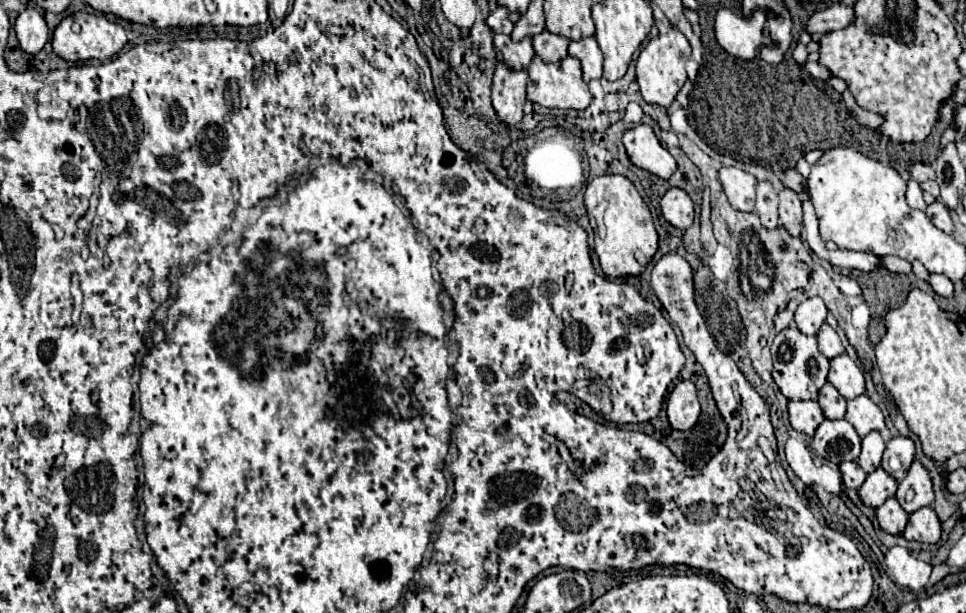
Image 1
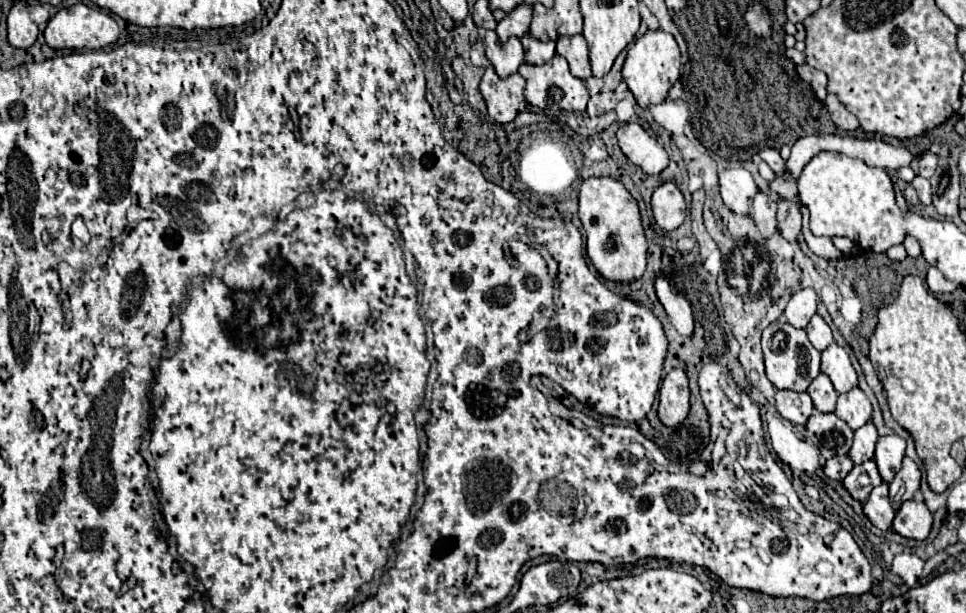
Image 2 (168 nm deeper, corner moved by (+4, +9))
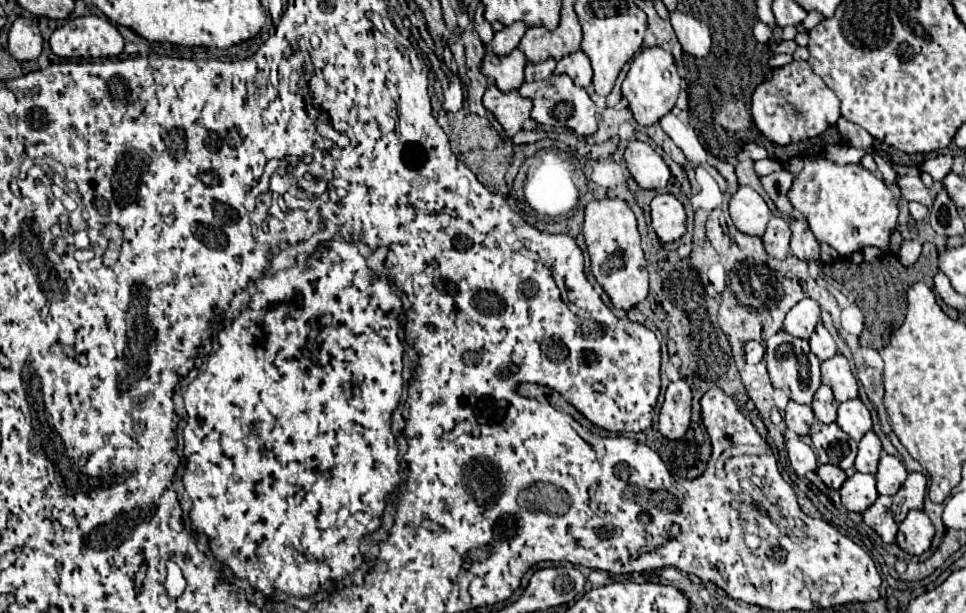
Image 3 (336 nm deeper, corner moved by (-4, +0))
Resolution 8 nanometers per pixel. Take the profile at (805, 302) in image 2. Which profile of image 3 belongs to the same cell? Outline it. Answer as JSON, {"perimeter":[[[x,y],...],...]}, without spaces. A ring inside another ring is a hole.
{"perimeter":[[[806,297],[786,313],[784,331],[800,339],[810,339],[818,321],[820,321],[820,305],[814,299]]]}

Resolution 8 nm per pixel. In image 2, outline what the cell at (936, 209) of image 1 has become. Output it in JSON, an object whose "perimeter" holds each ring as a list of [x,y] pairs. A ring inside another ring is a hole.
{"perimeter":[[[916,176],[914,182],[912,182],[912,186],[918,190],[920,202],[924,206],[930,206],[932,204],[932,186],[930,186],[930,182],[926,178],[922,178],[922,176]]]}

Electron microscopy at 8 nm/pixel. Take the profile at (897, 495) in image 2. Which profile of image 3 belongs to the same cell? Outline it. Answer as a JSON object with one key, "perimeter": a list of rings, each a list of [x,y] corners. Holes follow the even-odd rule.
{"perimeter":[[[908,473],[900,491],[892,497],[892,513],[894,521],[900,523],[908,511],[922,509],[926,495],[926,477],[922,473]]]}

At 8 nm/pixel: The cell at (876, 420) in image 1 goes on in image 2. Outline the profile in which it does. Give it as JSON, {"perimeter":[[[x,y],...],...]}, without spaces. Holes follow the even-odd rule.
{"perimeter":[[[854,386],[850,392],[838,396],[834,414],[842,418],[852,430],[858,430],[860,426],[872,420],[872,404],[866,394],[858,386]]]}

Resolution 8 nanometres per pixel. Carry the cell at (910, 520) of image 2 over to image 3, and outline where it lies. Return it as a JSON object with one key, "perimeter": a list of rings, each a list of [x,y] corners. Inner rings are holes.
{"perimeter":[[[912,511],[898,527],[896,545],[910,555],[922,555],[924,551],[930,549],[932,537],[934,525],[930,523],[928,515],[924,511]]]}

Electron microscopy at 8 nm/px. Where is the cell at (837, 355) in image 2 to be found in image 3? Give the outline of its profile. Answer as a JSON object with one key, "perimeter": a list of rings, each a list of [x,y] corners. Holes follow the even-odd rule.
{"perimeter":[[[836,353],[832,359],[826,359],[822,365],[822,383],[828,385],[838,403],[858,397],[858,381],[850,371],[850,363],[842,353]]]}

